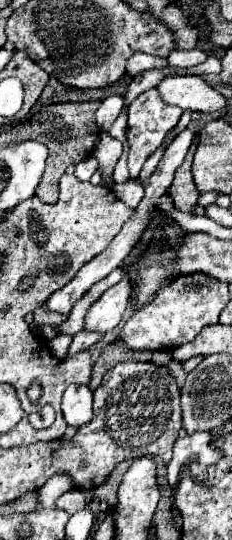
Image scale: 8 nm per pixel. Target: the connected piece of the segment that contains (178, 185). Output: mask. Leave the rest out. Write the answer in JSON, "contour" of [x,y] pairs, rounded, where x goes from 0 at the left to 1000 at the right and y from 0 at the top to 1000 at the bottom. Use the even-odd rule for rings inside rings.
{"contour":[[[849,252],[797,289],[797,300],[763,311],[746,341],[728,344],[728,363],[746,367],[754,385],[780,393],[806,393],[806,396],[841,396],[849,367],[858,367],[858,356],[849,356],[832,326],[823,326],[823,296],[832,296],[841,278],[849,278]]]}

